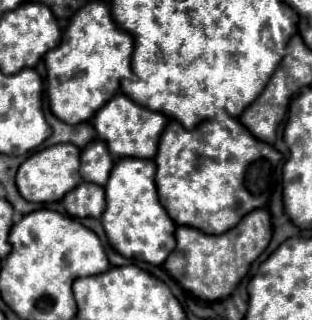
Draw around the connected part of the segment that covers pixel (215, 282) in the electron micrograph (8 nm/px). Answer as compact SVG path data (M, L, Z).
M257 208L243 216L235 228L217 236L209 236L189 226L177 226L175 236L177 248L165 260L167 272L197 298L213 302L229 296L241 278L247 276L251 264L255 262L255 256L259 258L259 254L267 248L271 240L271 214L265 208Z

